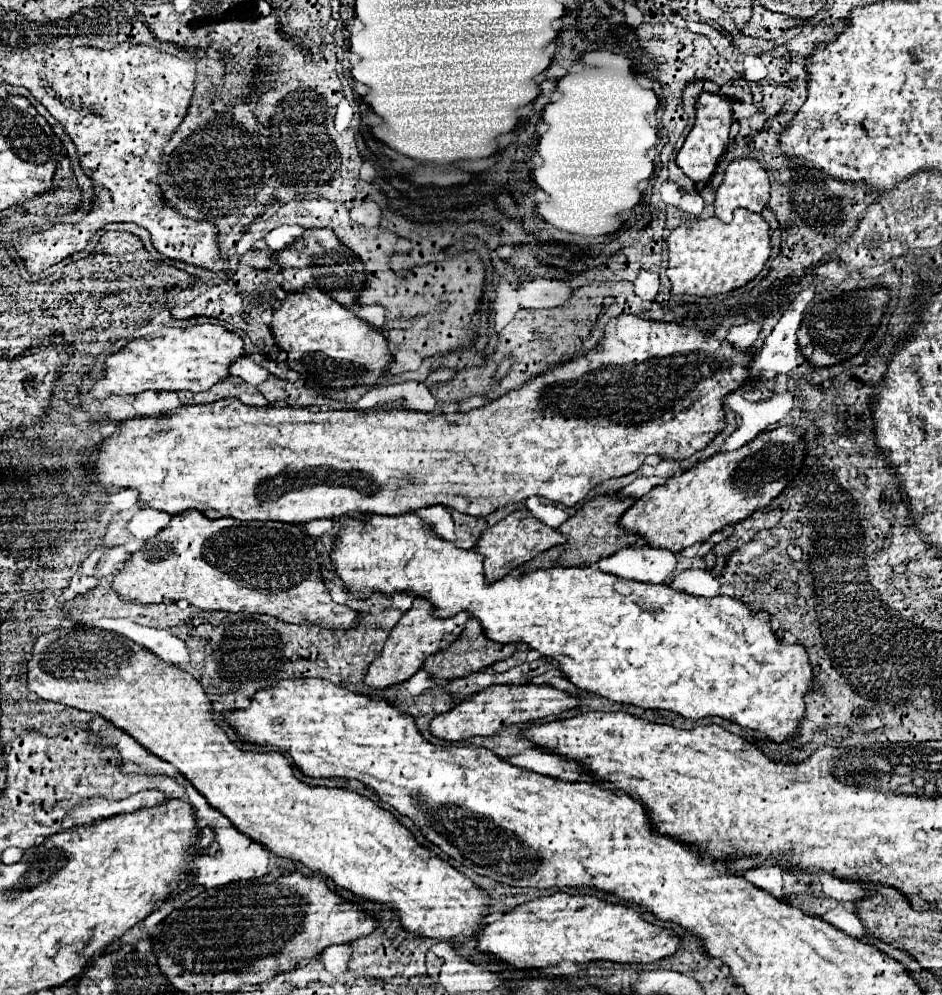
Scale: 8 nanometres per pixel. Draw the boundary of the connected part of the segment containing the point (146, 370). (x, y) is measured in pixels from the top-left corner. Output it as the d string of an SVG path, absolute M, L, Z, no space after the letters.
M197 324L189 328L161 328L145 338L137 338L129 342L125 348L113 352L105 360L105 374L97 380L89 394L97 400L107 398L109 394L139 394L145 390L189 390L189 392L205 392L215 382L229 376L229 366L235 358L243 356L243 338L235 332L225 330L221 324Z

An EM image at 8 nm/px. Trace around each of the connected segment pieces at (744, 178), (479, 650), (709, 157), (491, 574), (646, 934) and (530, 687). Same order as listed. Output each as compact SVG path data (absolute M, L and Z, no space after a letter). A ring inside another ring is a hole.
M733 160L715 198L715 216L731 222L735 208L761 212L769 202L769 178L757 160Z
M469 618L465 624L465 630L459 634L459 638L443 652L429 656L423 664L423 670L433 678L433 680L457 680L457 678L465 678L473 672L479 672L499 660L507 660L509 656L513 656L517 644L497 644L489 638L485 638L481 624L475 618Z
M701 92L697 96L695 104L695 126L687 134L685 144L677 152L677 166L693 180L693 182L707 182L719 162L719 156L723 154L727 142L729 142L729 128L733 124L733 112L731 102L725 96Z
M521 508L521 510L515 510L513 514L509 514L505 520L495 524L493 528L485 530L483 536L479 538L475 550L485 556L485 578L487 578L487 582L497 582L503 576L511 574L515 568L519 568L521 564L533 560L535 556L539 556L541 552L545 552L557 544L563 544L565 540L567 540L565 534L561 534L559 530L537 520L527 508Z
M565 892L541 896L511 908L477 932L477 952L493 956L511 970L547 968L563 960L575 964L595 960L621 964L657 962L671 956L677 948L677 936L669 936L665 928L647 924L631 906L611 904L597 896L569 896Z
M521 684L521 686L489 686L477 692L471 700L461 700L445 714L439 714L431 720L429 730L435 738L447 742L461 742L471 736L493 736L507 724L527 724L537 722L545 716L557 716L565 710L573 710L577 706L577 698L569 696L551 686L535 686L535 684Z

